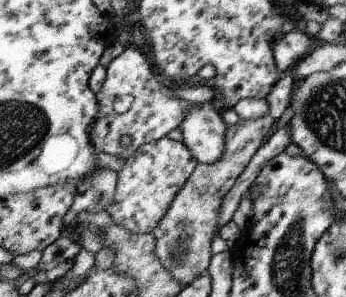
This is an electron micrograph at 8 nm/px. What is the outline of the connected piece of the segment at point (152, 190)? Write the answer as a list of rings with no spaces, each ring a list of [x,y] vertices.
[[[164,138],[144,144],[128,160],[122,161],[118,172],[116,196],[108,206],[108,214],[116,225],[131,234],[153,234],[154,228],[166,216],[174,196],[185,186],[186,180],[194,172],[197,161],[183,142]]]

